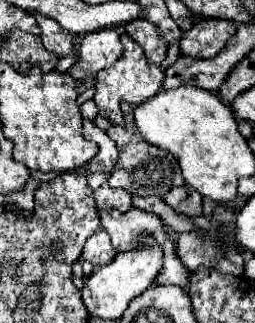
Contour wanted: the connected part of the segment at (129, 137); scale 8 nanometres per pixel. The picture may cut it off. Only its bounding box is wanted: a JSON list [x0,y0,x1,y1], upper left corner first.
[107,103,185,196]

